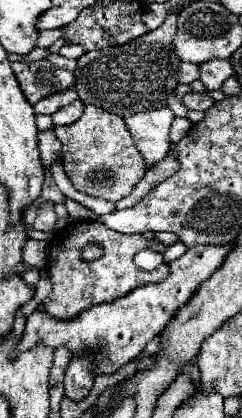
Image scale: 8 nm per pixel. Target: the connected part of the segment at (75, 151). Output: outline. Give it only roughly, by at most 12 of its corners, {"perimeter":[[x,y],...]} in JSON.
{"perimeter":[[85,105],[55,127],[85,195],[119,201],[145,175],[125,121]]}

